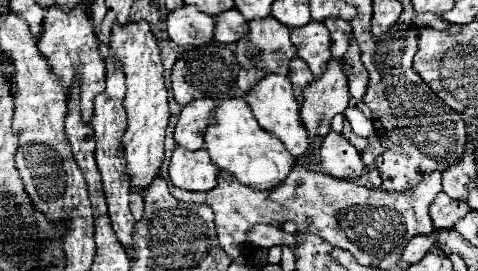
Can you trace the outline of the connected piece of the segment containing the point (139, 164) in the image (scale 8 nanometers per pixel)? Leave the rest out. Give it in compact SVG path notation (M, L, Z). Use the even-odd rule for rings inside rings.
M131 21L127 25L115 25L109 45L113 47L111 51L121 59L127 77L127 95L123 103L129 125L121 141L127 159L127 173L131 177L131 185L143 189L153 181L153 177L161 169L163 139L169 123L169 105L167 105L167 89L163 81L161 51L155 35L151 33L149 21Z

